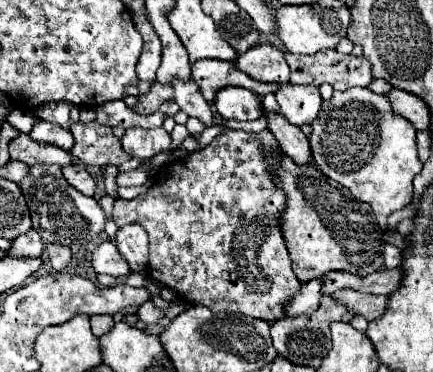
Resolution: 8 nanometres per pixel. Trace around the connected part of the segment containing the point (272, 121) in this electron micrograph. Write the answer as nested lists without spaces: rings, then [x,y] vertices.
[[[262,109],[262,111],[264,111],[264,117],[268,121],[268,131],[274,135],[280,149],[290,159],[294,159],[294,163],[312,163],[308,137],[296,125],[288,123],[288,119],[284,119],[282,115],[270,113],[266,109]]]

